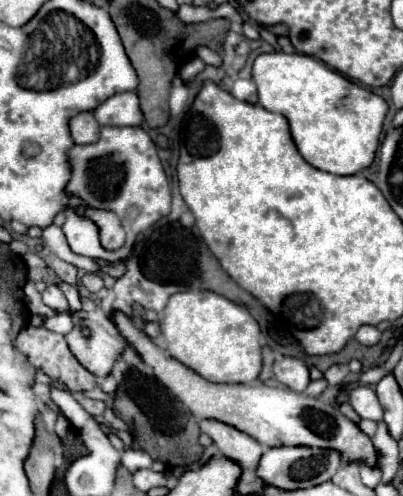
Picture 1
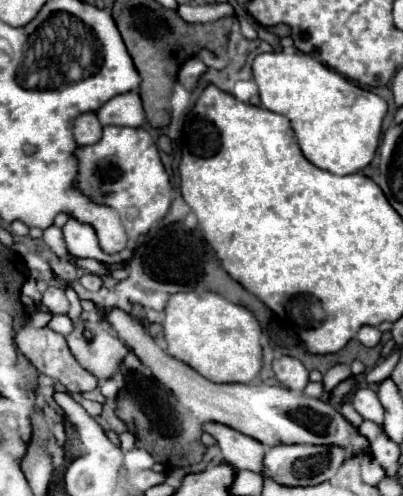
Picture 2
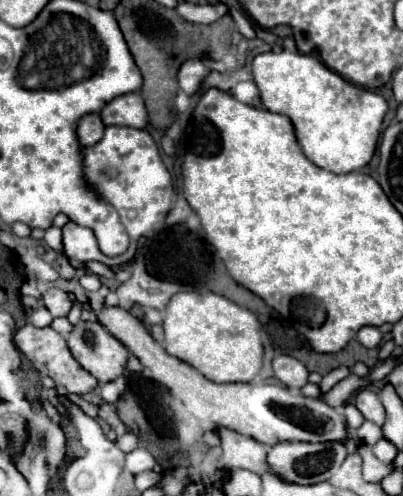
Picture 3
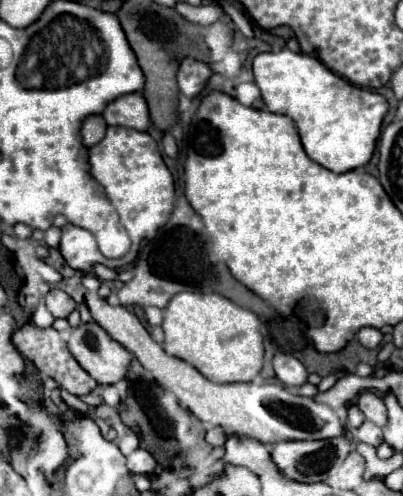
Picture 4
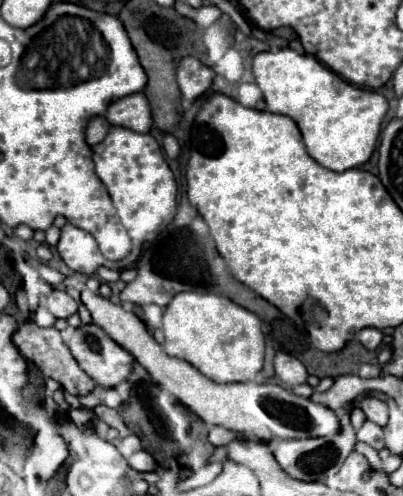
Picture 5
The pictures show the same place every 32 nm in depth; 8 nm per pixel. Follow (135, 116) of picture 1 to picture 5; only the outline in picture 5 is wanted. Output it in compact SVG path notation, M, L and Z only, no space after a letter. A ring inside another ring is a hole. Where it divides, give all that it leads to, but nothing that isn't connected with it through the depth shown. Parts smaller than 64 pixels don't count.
M144 92L130 94L112 102L106 110L106 118L112 126L124 126L134 132L148 132L152 126L150 104Z

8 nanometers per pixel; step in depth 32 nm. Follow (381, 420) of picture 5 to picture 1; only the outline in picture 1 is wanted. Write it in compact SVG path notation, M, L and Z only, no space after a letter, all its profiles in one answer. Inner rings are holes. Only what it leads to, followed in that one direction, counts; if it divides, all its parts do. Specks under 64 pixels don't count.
M370 386L352 388L348 392L348 402L362 418L368 418L368 420L374 420L374 422L382 420L382 406L378 402L374 388L370 388Z

